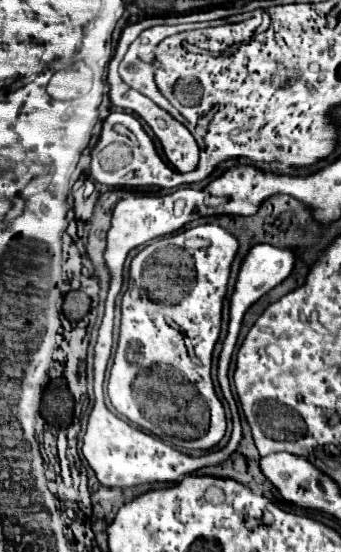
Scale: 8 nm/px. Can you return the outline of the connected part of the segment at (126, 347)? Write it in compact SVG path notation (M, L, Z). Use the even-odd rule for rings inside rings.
M202 224L182 234L154 240L146 250L136 254L138 258L134 258L130 266L130 278L134 282L122 298L120 342L110 370L108 396L118 414L122 414L126 420L134 422L136 426L148 430L150 434L162 438L164 442L176 448L210 450L224 438L224 432L226 432L226 412L214 392L212 378L210 378L210 368L212 368L210 364L212 364L212 350L220 338L222 302L226 296L230 268L238 252L238 246L240 246L238 240L218 224ZM160 256L164 256L162 260L170 260L168 268L160 266ZM200 394L202 398L206 398L206 404L210 406L210 426L206 428L204 428L206 416L200 416Z

